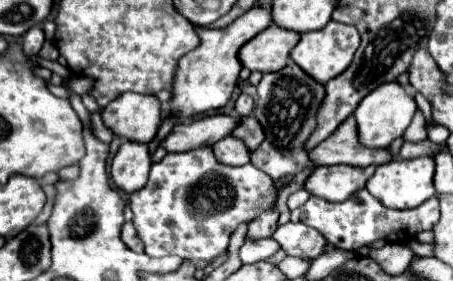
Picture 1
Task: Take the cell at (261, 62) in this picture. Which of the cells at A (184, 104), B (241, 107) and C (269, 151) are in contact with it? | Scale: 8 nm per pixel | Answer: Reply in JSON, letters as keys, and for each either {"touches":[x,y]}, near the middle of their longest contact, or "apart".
{"A":{"touches":[248,41]},"B":"apart","C":{"touches":[279,70]}}

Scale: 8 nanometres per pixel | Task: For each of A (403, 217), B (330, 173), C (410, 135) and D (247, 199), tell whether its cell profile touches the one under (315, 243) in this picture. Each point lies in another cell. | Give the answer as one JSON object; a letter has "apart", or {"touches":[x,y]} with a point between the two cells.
{"A":{"touches":[312,227]},"B":"apart","C":"apart","D":"apart"}

